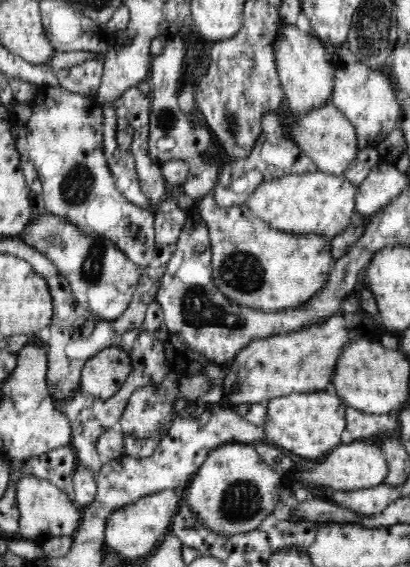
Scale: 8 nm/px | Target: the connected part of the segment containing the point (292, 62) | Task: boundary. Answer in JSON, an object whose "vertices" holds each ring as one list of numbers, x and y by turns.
{"vertices":[[283,22,279,25,273,41,273,57,292,115,300,117,301,114,310,113,312,109,318,109,331,101,334,64,324,43,312,31,306,33,296,25]]}

